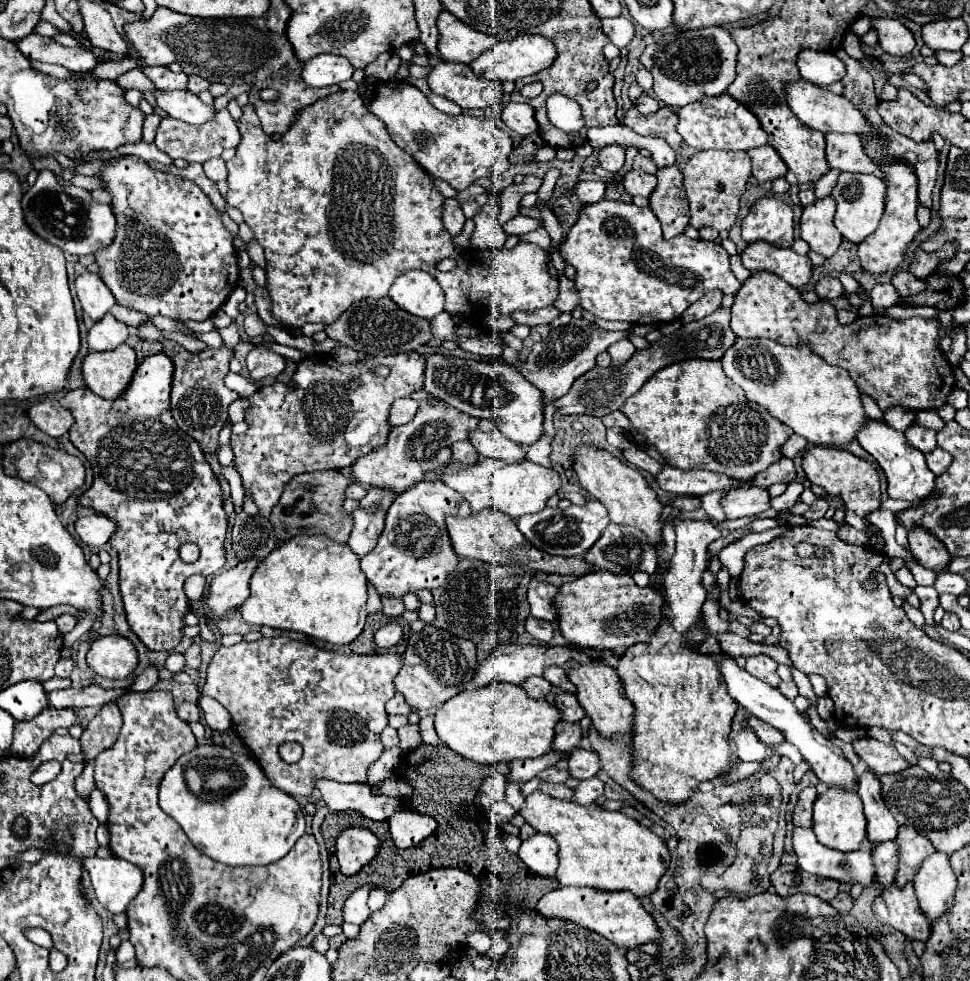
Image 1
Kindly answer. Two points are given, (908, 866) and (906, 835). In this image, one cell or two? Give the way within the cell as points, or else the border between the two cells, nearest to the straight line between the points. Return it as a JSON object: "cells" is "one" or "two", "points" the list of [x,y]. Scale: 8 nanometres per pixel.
{"cells":"one","points":[[912,851]]}

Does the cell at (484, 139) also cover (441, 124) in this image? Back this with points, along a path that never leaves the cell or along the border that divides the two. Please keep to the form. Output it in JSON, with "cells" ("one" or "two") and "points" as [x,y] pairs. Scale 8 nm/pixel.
{"cells":"one","points":[[466,136]]}

